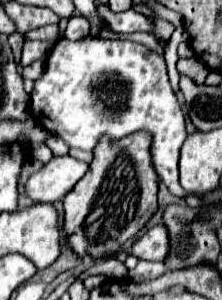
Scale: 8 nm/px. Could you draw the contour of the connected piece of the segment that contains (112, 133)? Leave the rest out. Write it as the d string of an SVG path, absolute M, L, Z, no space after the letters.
M64 37L58 39L48 53L42 77L34 81L34 89L30 93L30 111L32 119L36 119L46 131L62 137L68 147L78 147L82 151L92 151L104 135L112 139L122 139L136 131L148 131L152 135L152 165L158 177L170 189L172 195L186 195L186 191L178 183L178 157L182 143L188 137L186 119L170 87L164 59L154 51L146 49L144 45L124 39L110 41L102 37L84 37L78 41L70 41Z

